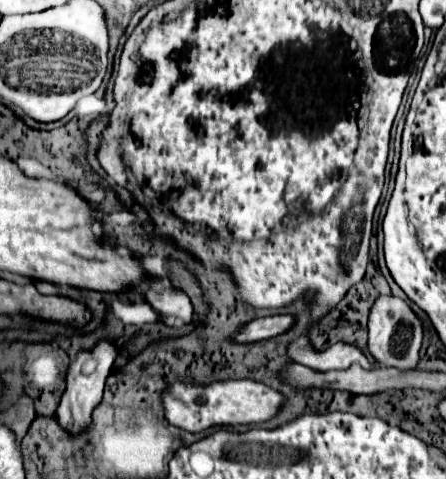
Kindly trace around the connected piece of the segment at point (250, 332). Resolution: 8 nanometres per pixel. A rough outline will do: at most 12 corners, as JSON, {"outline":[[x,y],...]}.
{"outline":[[293,315],[263,317],[247,323],[235,339],[263,341],[289,331]]}

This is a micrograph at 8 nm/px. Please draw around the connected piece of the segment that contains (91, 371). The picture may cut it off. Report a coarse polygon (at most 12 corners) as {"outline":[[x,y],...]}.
{"outline":[[119,345],[73,359],[57,423],[81,435],[103,399]]}

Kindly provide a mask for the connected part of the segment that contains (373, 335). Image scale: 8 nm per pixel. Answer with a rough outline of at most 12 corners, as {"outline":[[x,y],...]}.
{"outline":[[379,297],[367,349],[381,367],[419,363],[421,321],[405,301]]}

